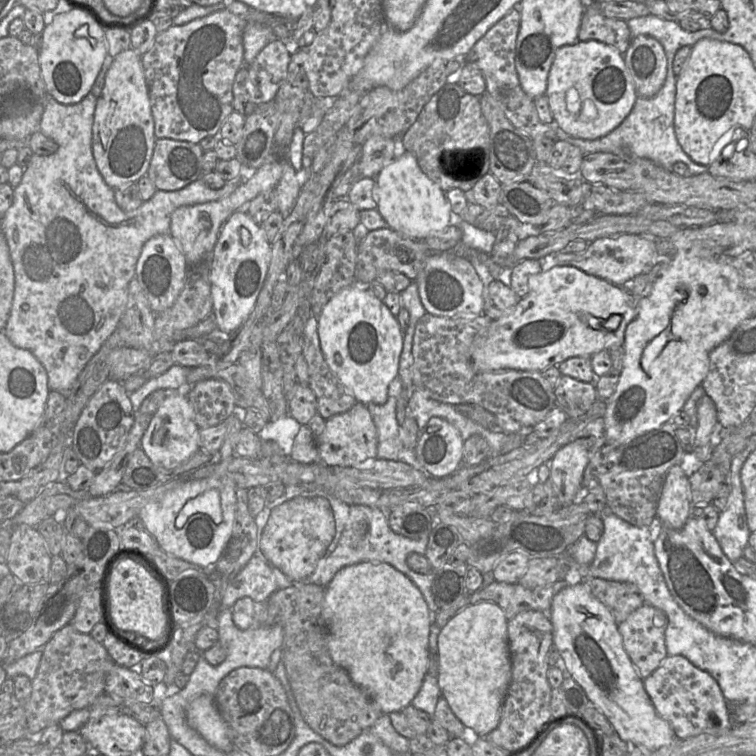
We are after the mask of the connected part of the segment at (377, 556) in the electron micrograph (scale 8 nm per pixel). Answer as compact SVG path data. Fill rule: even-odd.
M351 505L349 509L348 520L335 548L332 551L327 551L325 553L323 558L319 561L314 573L303 579L301 584L316 584L325 587L330 583L335 574L345 566L353 565L363 561L387 563L405 574L415 583L422 593L429 610L432 613L436 613L438 612L439 608L433 599L431 591L433 571L429 574L419 574L414 572L406 562L406 558L410 553L424 555L427 543L428 538L412 540L393 532L388 525L387 514L384 510L364 505ZM358 520L367 521L368 530L366 535L355 534L353 525Z

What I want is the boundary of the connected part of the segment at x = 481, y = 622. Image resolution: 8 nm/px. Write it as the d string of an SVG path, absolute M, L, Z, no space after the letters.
M494 602L469 604L440 630L438 636L438 685L452 712L466 727L485 737L501 717L511 683L508 620Z

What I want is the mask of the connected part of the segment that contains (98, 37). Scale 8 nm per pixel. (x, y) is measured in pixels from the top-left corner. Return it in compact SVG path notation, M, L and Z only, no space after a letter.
M68 8L68 11L56 14L53 21L45 25L42 31L42 47L39 51L41 73L48 94L62 104L79 103L91 92L107 54L105 31L90 15L76 8Z

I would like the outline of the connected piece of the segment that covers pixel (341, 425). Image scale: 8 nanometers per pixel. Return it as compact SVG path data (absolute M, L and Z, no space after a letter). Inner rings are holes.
M357 402L348 411L325 420L324 431L316 439L316 445L319 461L329 467L362 465L377 458L377 429L366 405Z

